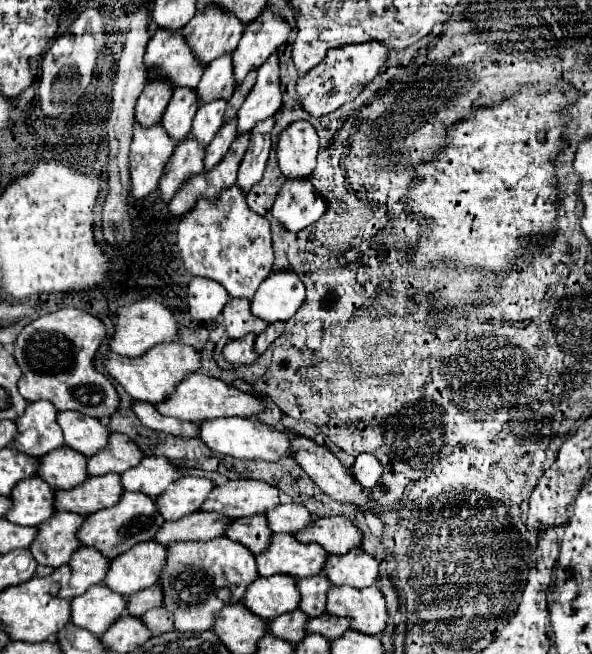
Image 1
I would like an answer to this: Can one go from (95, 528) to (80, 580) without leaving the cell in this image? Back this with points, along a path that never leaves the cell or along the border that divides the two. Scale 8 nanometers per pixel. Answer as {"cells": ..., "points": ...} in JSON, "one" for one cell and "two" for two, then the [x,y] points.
{"cells":"two","points":[[81,545],[96,548],[96,550],[99,550],[106,558],[111,559]]}

